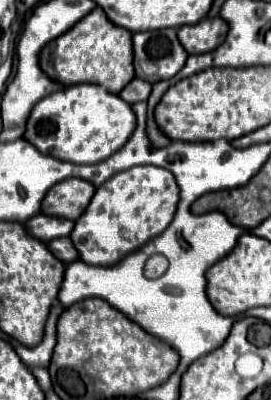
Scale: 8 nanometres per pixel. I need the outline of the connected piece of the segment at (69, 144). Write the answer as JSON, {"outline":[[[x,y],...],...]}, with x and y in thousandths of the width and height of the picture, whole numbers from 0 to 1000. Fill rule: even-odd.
{"outline":[[[266,213],[148,248],[96,303],[89,348],[148,383],[280,413],[339,413],[399,398],[472,343],[502,313],[487,268],[435,238],[384,228],[369,213]]]}

